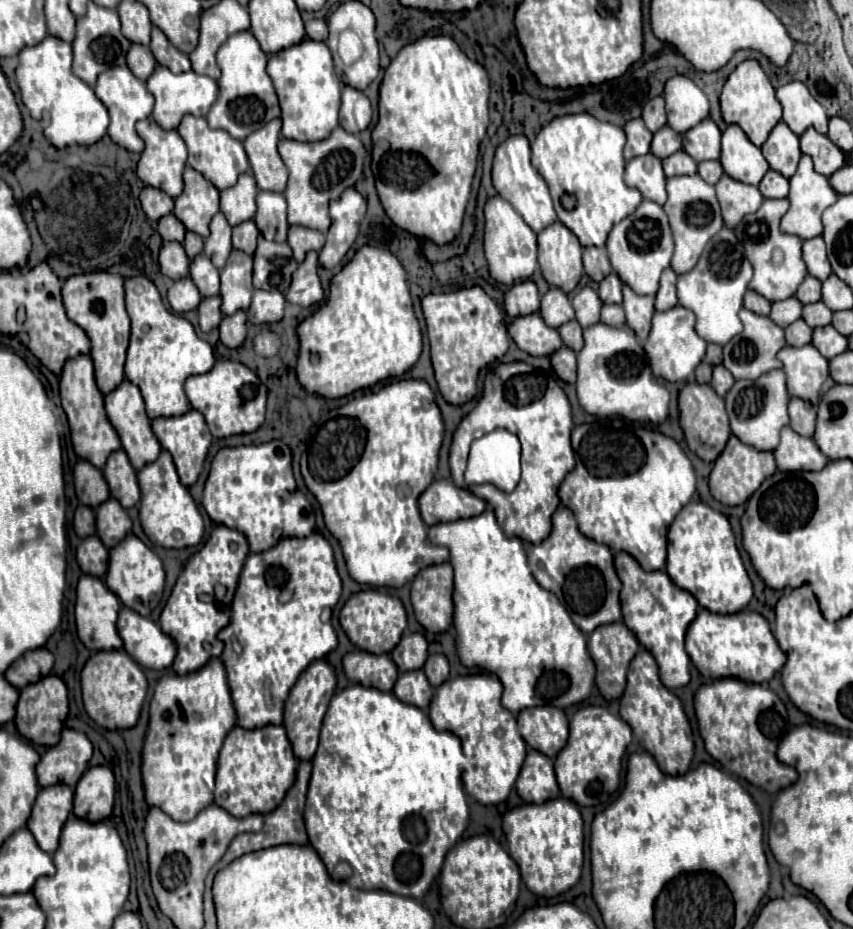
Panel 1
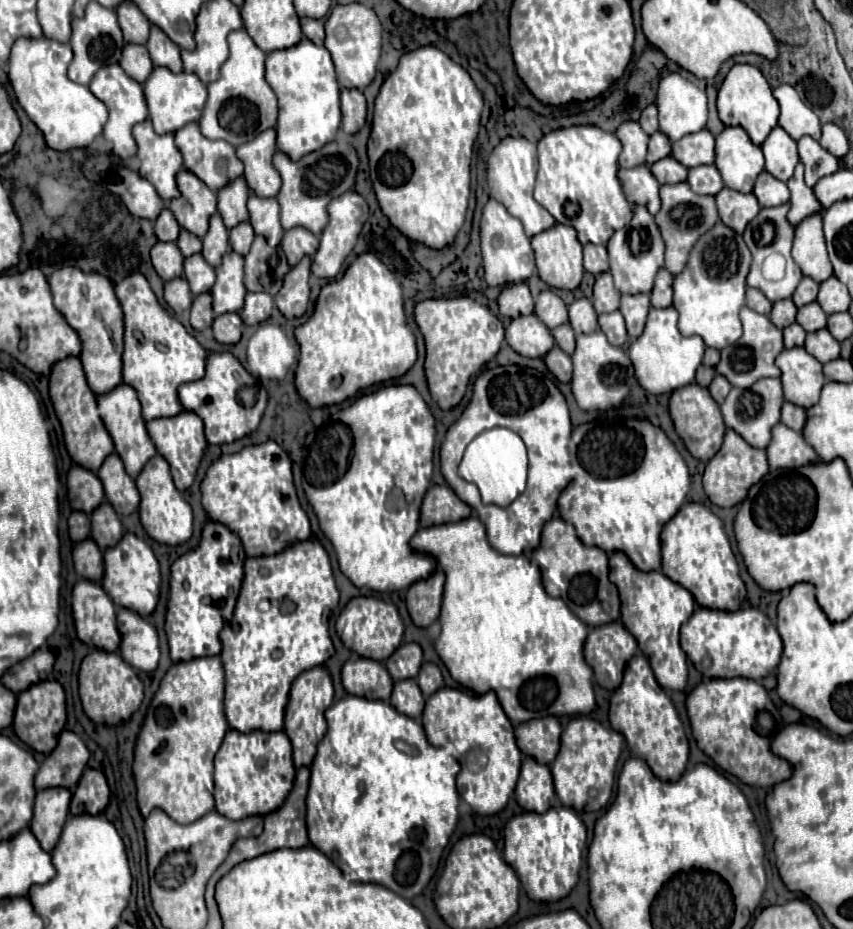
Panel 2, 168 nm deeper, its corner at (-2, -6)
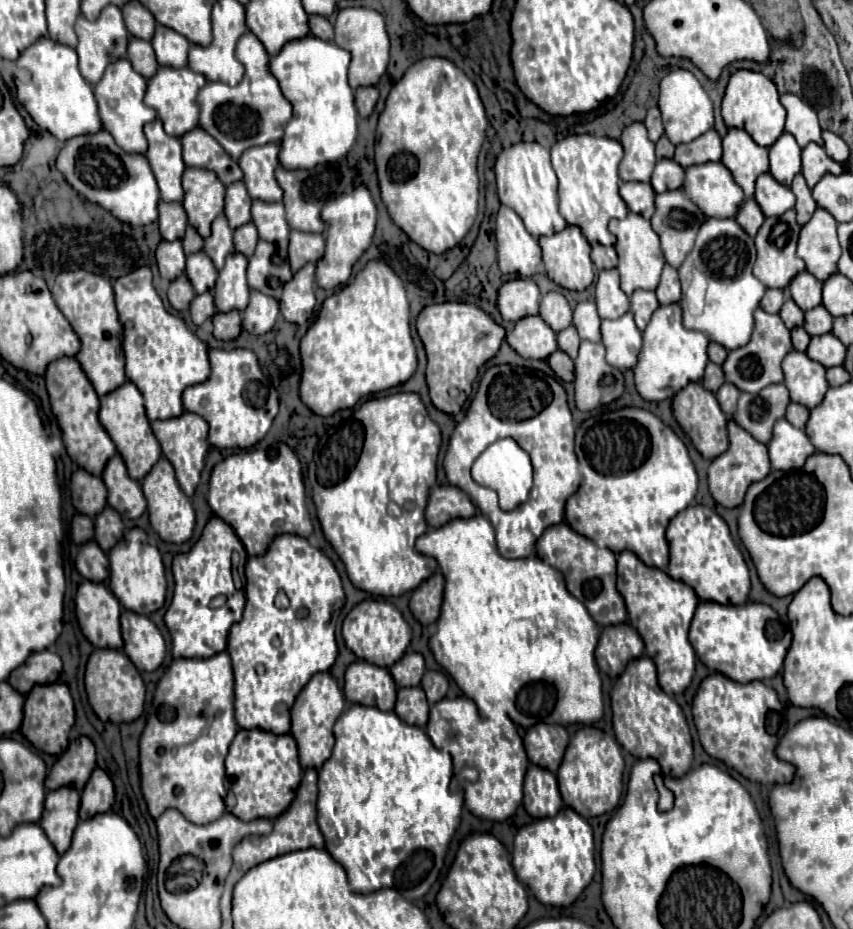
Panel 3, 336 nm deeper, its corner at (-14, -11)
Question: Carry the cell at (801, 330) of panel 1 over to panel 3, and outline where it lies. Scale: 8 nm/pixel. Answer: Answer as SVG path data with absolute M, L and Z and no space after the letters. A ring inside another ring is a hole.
M793 328L793 330L791 330L791 340L793 340L793 348L803 352L803 350L807 348L807 344L809 344L811 336L809 336L803 328Z

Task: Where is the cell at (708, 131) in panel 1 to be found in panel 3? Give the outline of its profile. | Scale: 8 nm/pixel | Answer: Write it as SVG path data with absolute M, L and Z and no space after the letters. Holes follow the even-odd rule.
M711 128L703 136L695 138L693 142L679 144L675 148L673 160L687 168L693 164L703 164L703 162L719 162L721 160L721 138L719 134Z

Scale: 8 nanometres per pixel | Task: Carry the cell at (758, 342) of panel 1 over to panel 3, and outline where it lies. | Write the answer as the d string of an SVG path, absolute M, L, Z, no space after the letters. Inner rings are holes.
M757 308L755 310L755 330L753 330L753 338L749 340L749 344L745 344L745 346L741 346L737 350L731 350L727 354L727 360L723 362L725 380L731 382L733 386L737 386L741 392L757 394L761 388L765 388L769 384L783 382L781 360L791 350L793 350L791 336L789 336L789 330L785 328L783 320L781 320L781 316L779 314L769 314L763 308Z

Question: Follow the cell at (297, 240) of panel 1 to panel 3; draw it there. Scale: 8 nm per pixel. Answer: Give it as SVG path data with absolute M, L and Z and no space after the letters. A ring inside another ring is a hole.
M299 230L289 232L289 264L291 270L297 272L307 262L317 262L325 252L325 238L321 234L307 234Z

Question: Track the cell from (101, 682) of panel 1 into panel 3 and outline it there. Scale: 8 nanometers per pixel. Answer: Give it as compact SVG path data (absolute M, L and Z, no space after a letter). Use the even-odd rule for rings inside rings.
M111 648L93 650L93 654L87 660L85 690L93 712L103 722L115 722L115 724L133 722L143 712L143 700L145 700L143 680L137 668L131 664L131 660L127 660L127 656L121 650L111 650Z

